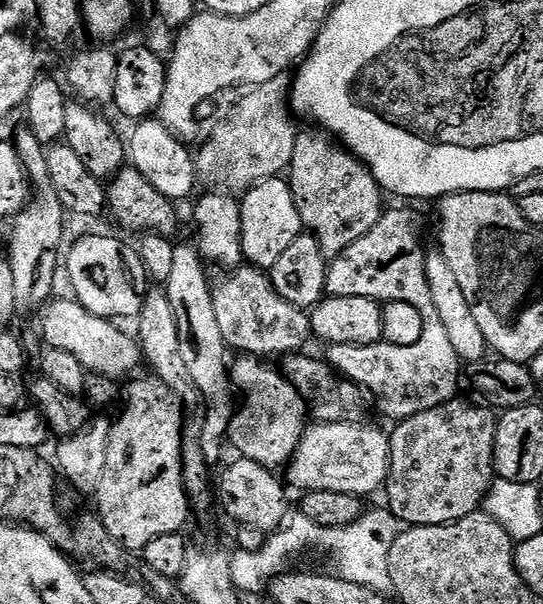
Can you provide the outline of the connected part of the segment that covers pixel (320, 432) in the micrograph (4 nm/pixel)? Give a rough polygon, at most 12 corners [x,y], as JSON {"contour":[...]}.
{"contour":[[312,424],[286,466],[300,491],[367,499],[387,484],[375,425]]}

